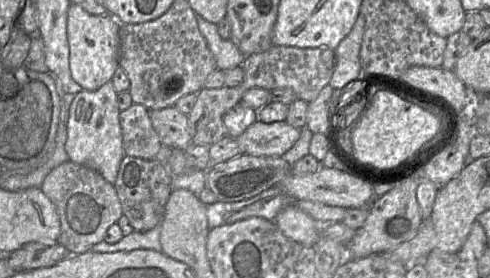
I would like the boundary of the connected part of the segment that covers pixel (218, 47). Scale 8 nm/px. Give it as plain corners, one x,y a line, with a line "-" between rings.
197,16
199,30
215,58
219,70
228,70
241,66
245,57
230,39
222,39
218,33
218,24

